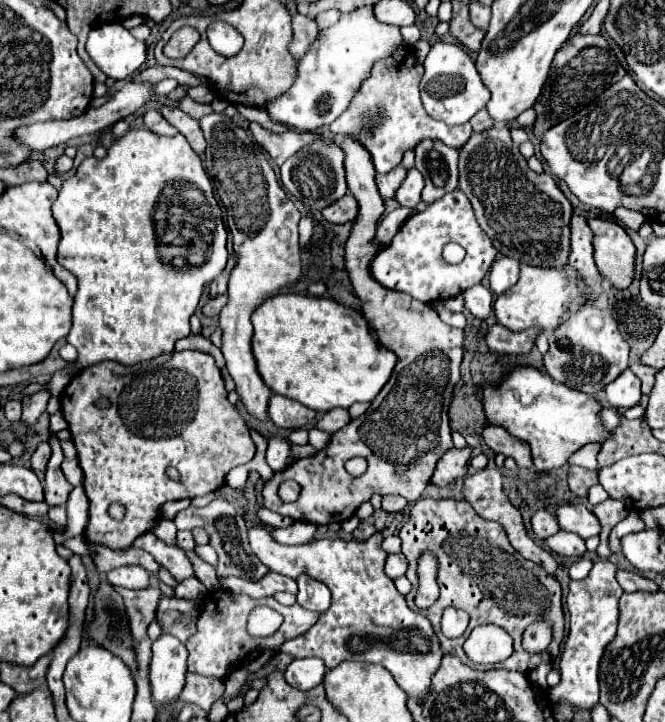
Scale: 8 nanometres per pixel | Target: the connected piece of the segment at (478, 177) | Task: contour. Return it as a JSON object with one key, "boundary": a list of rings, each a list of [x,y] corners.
{"boundary":[[[498,122],[494,128],[484,132],[474,132],[470,140],[460,148],[460,190],[470,200],[476,220],[484,234],[492,240],[492,246],[510,258],[516,258],[526,264],[534,266],[562,266],[568,262],[570,254],[570,218],[572,218],[572,204],[556,186],[550,174],[536,174],[530,170],[526,158],[518,152],[510,138],[510,130],[506,124]]]}

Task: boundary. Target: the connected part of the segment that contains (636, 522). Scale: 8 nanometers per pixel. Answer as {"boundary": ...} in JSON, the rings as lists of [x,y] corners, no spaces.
{"boundary":[[[630,512],[622,522],[618,522],[612,532],[610,532],[610,550],[612,554],[618,554],[620,552],[620,540],[622,536],[630,534],[630,532],[640,532],[644,530],[644,522],[642,518],[636,514],[636,512]]]}

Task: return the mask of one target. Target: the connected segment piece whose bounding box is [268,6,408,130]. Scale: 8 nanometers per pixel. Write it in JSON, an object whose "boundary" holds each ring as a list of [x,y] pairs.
{"boundary":[[[362,6],[354,12],[342,14],[336,24],[332,24],[330,28],[320,30],[318,38],[310,46],[308,54],[304,54],[302,60],[296,60],[298,64],[296,64],[294,84],[284,94],[280,94],[280,96],[276,96],[268,102],[270,118],[274,122],[294,126],[294,130],[318,130],[322,126],[330,126],[348,108],[350,100],[358,92],[358,86],[370,76],[370,70],[372,70],[374,62],[378,62],[382,58],[388,58],[390,54],[394,54],[394,50],[400,50],[402,46],[408,46],[408,44],[404,42],[404,38],[400,34],[400,28],[378,22],[374,12],[372,12],[372,6]]]}

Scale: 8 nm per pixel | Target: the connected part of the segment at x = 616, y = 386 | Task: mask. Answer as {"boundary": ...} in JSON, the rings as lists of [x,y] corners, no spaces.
{"boundary":[[[628,368],[624,370],[618,380],[610,382],[610,386],[604,388],[606,392],[606,400],[610,406],[614,408],[620,408],[620,410],[626,410],[626,408],[632,408],[634,404],[640,402],[640,382],[638,382],[638,376]]]}

